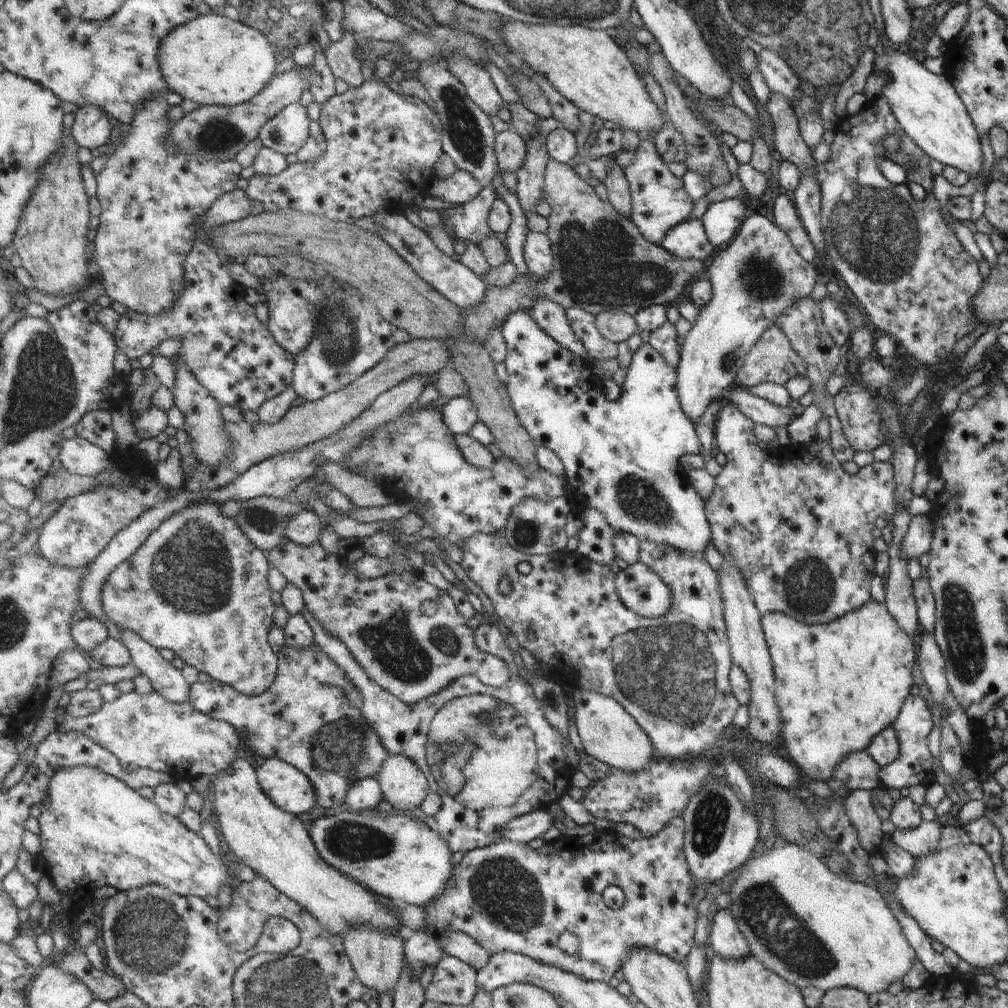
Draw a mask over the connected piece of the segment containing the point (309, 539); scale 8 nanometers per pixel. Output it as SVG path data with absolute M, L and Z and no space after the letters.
M303 510L287 519L285 536L298 545L308 547L319 542L322 531L319 516Z

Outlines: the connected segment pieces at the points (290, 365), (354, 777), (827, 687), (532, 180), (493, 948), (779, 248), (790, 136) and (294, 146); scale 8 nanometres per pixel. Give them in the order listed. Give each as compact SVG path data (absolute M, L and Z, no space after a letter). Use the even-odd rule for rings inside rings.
M235 189L224 194L207 211L205 222L199 226L198 237L191 254L185 261L185 288L176 300L173 308L166 313L155 316L133 315L130 311L120 315L115 334L118 348L129 360L141 358L146 354L155 354L157 346L167 338L181 336L182 344L178 356L184 360L186 367L200 380L221 405L237 406L241 411L257 412L271 398L283 394L294 383L296 355L283 348L273 336L268 324L259 322L255 308L245 303L245 289L231 274L230 268L235 264L222 248L214 245L214 231L226 224L243 220L253 214L253 199L246 190Z
M319 646L306 649L286 647L277 654L278 673L276 682L268 691L257 696L239 692L223 681L209 681L191 685L190 703L202 713L214 719L228 722L237 730L241 746L247 746L255 754L267 759L279 759L301 769L316 788L316 799L323 808L339 808L346 803L348 790L354 781L377 779L390 752L364 715L362 692L348 680L345 671Z
M871 598L859 608L819 626L799 622L782 612L768 612L760 615L760 627L764 634L764 641L772 664L775 704L779 708L779 712L781 712L780 737L785 742L785 750L789 754L789 759L798 768L799 774L805 780L827 782L832 776L833 767L839 762L841 756L853 751L864 751L871 739L884 728L891 726L895 720L905 697L909 695L909 688L912 685L911 669L916 662L916 645L908 637L908 634L901 627L898 627L897 622L889 614L884 603L879 603Z
M554 116L543 118L538 124L540 133L537 137L528 140L528 151L524 165L516 172L517 191L516 194L525 210L533 210L537 202L544 199L544 174L550 159L546 142L548 136L557 129L565 126Z
M677 817L657 836L644 836L635 841L614 830L595 830L582 837L561 836L539 849L533 849L527 843L500 840L488 847L469 851L455 866L455 876L445 894L430 906L423 907L431 928L430 931L411 932L407 937L404 953L408 968L405 969L419 979L425 968L436 968L446 952L439 940L444 929L467 933L492 955L505 951L523 953L590 981L609 982L622 970L634 948L651 949L683 962L693 946L695 926L695 910L691 902L692 876L684 853L685 835L686 822L683 817ZM611 884L624 892L624 906L620 909L610 910L603 900L603 892ZM565 932L571 932L580 940L578 951L574 954L559 949Z
M752 213L741 221L727 244L706 261L705 278L710 282L712 297L703 308L698 309L695 321L682 338L681 362L677 370L680 403L694 427L707 404L733 382L743 362L743 355L761 336L762 330L773 325L776 316L791 303L809 297L818 274L811 263L797 254L782 230L761 214Z
M770 92L765 110L773 123L773 140L777 152L785 161L792 162L800 176L815 172L815 162L810 150L801 138L798 122L789 102L777 93Z
M293 103L262 127L260 139L281 154L297 155L310 137L311 123L307 107Z

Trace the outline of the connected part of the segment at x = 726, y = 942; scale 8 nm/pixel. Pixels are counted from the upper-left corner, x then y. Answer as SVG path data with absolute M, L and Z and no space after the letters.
M719 909L714 914L708 939L715 954L725 960L749 955L746 938L739 932L729 909Z

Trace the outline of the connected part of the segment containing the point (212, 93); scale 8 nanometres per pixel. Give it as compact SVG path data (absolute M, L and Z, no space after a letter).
M214 13L174 28L160 44L159 62L169 91L201 107L232 107L255 99L272 82L278 63L275 47L260 30Z

